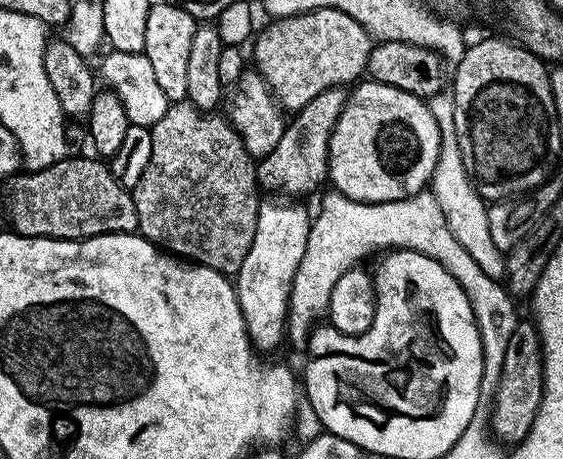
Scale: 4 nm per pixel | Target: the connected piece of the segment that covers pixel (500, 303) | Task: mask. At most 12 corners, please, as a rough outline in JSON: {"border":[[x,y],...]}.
{"border":[[329,190],[289,296],[301,350],[371,250],[443,265],[471,302],[481,395],[503,374],[516,301],[455,238],[433,192],[360,203]]}

